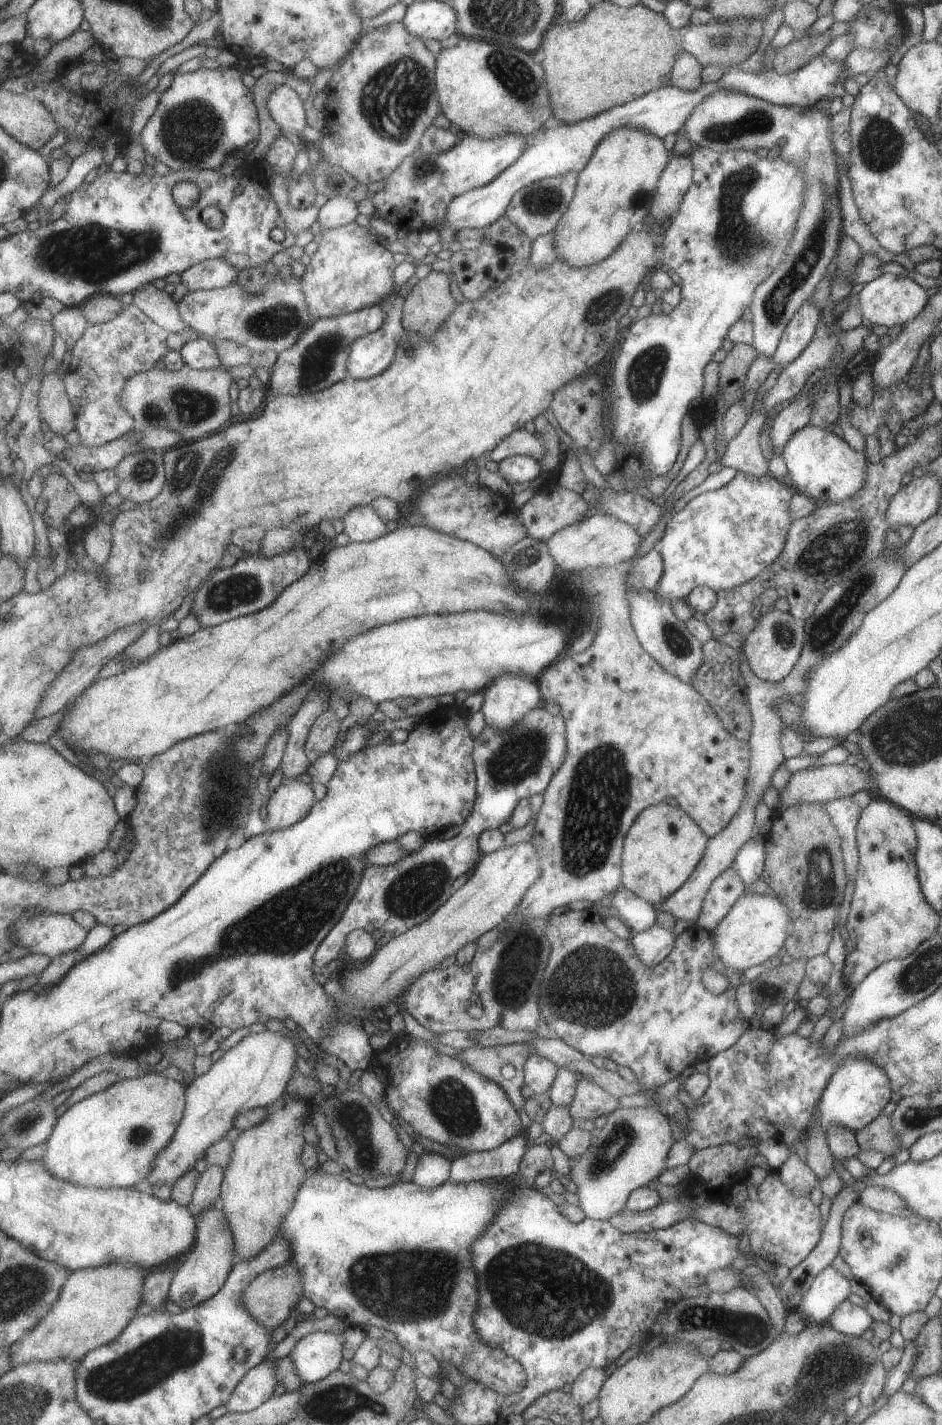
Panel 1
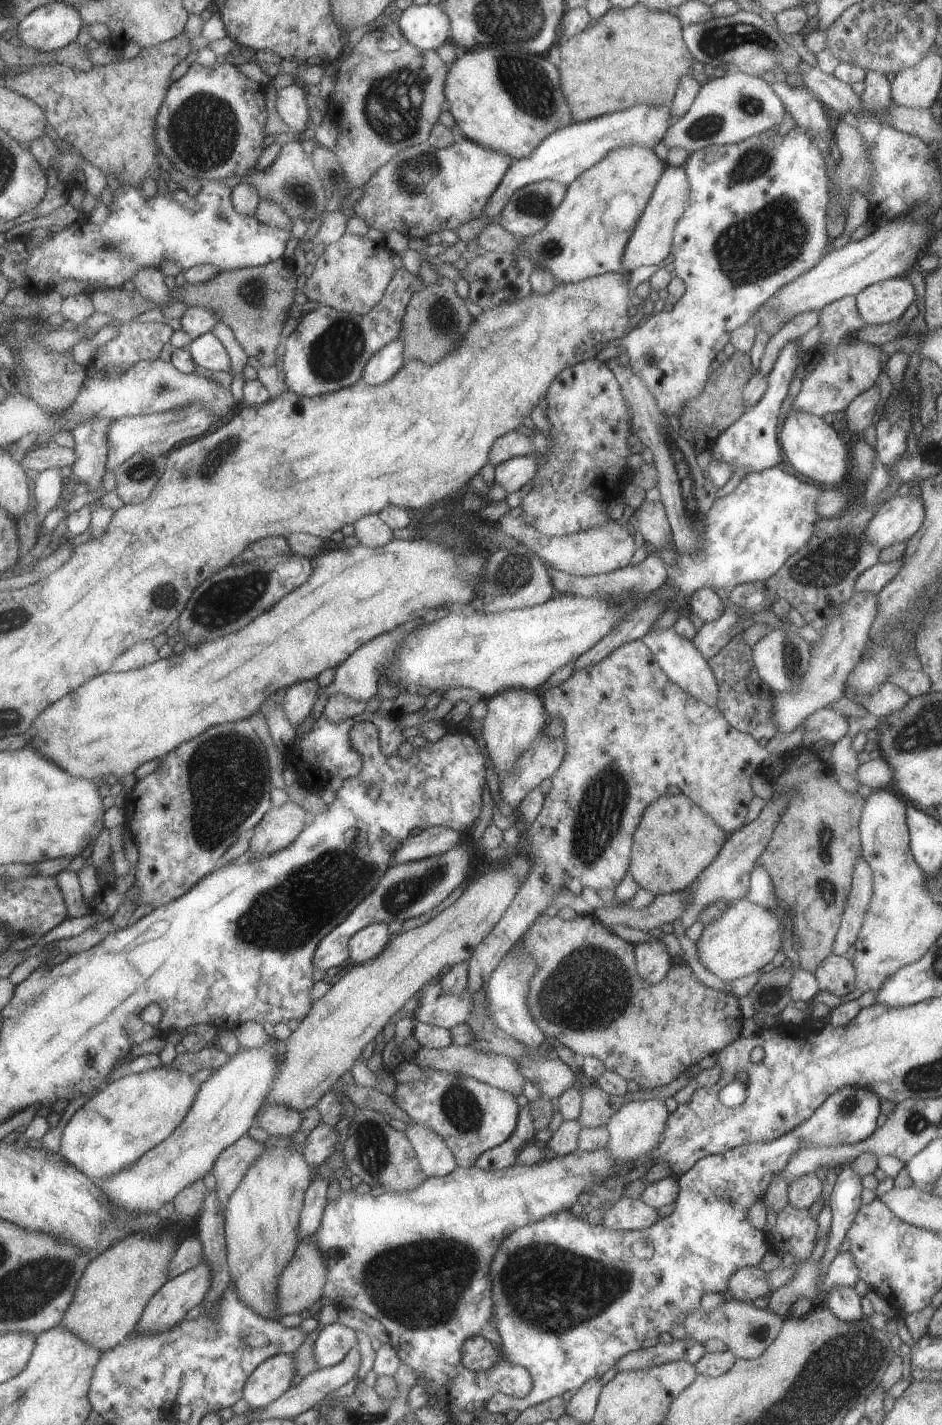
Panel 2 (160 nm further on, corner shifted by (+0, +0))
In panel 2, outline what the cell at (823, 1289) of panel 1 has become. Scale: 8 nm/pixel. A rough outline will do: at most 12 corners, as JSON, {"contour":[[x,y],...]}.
{"contour":[[841,1251],[829,1263],[821,1298],[831,1287],[853,1287],[858,1270],[849,1251]]}

